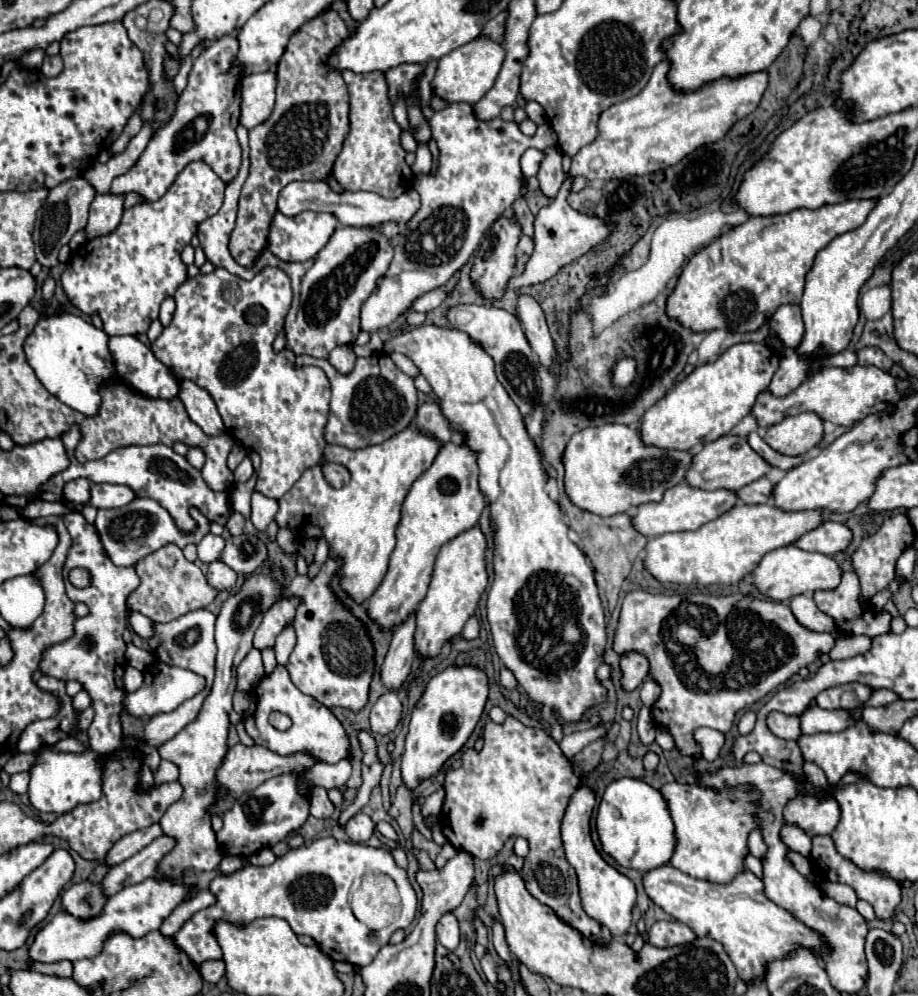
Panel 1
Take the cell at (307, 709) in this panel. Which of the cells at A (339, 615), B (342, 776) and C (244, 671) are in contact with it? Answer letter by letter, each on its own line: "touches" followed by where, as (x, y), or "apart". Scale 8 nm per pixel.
A: touches (304, 692)
B: touches (334, 762)
C: touches (257, 683)

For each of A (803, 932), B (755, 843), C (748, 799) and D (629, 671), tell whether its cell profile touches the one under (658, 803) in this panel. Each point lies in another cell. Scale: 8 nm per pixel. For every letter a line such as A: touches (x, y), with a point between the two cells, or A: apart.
A: touches (656, 868)
B: apart
C: touches (673, 824)
D: apart

